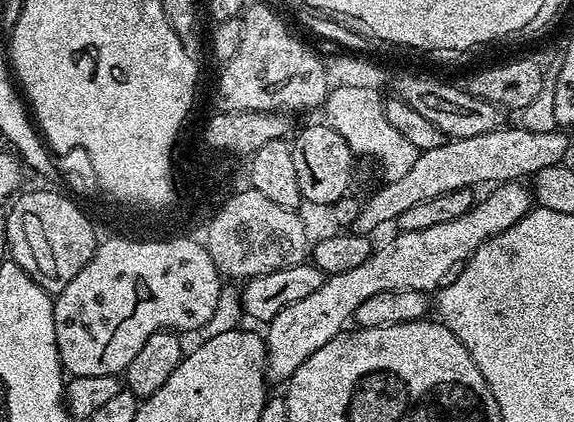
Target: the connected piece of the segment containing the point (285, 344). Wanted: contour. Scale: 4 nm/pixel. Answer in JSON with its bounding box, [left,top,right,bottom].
[264,182,532,385]

